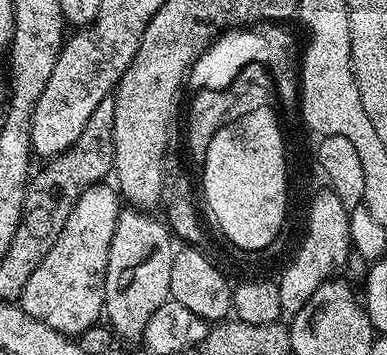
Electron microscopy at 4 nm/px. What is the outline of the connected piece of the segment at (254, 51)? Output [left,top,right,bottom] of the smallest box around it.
[189,24,301,110]

